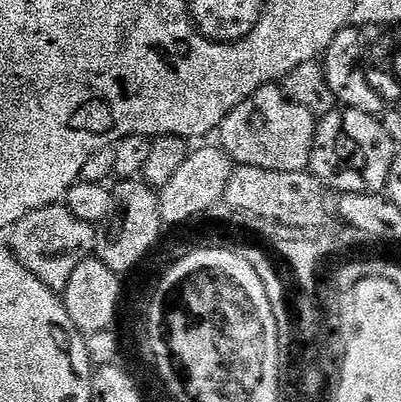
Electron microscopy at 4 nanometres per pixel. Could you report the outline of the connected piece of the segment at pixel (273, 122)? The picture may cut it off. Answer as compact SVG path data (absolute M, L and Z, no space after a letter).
M278 85L261 87L222 120L220 146L238 165L256 165L260 169L304 171L309 168L314 148L316 116L293 103Z

